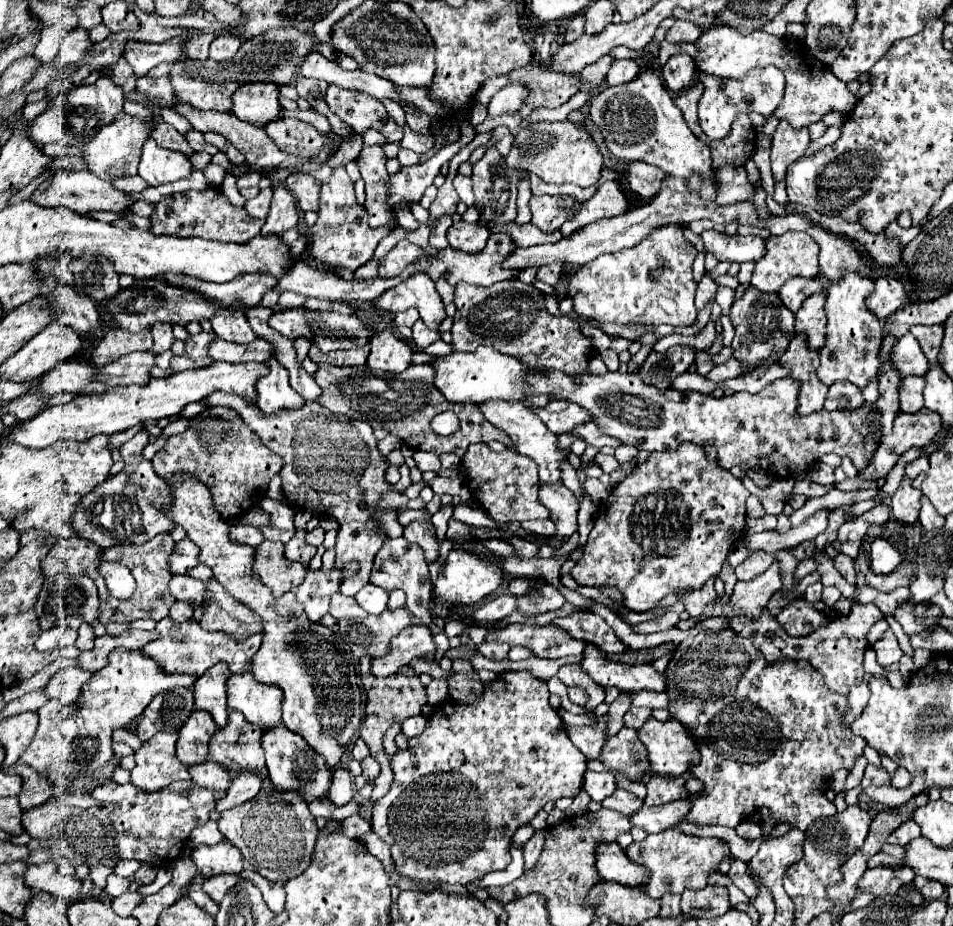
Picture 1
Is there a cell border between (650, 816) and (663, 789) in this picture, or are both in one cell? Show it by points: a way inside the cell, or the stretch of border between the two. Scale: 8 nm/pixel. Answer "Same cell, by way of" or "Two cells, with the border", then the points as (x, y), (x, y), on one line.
Two cells, with the border (643, 805), (647, 805), (648, 807), (665, 806), (665, 804), (678, 802), (682, 799), (690, 799)

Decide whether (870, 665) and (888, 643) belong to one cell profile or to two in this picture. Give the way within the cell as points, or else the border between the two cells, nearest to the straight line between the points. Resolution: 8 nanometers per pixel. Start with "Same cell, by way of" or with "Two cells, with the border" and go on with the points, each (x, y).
Two cells, with the border (872, 647), (875, 651), (878, 663), (882, 665), (882, 667), (885, 667), (887, 670)

